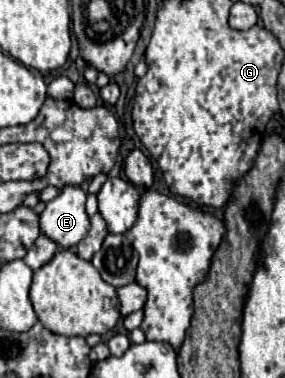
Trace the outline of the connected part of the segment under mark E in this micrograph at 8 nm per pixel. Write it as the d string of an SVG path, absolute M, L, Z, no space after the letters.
M63 187L61 195L49 201L41 213L41 231L63 249L75 247L89 233L85 197L81 187Z

